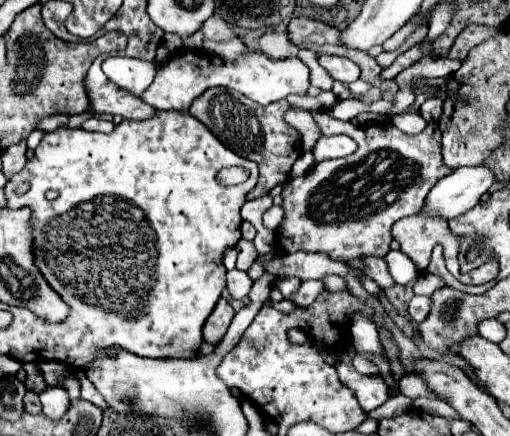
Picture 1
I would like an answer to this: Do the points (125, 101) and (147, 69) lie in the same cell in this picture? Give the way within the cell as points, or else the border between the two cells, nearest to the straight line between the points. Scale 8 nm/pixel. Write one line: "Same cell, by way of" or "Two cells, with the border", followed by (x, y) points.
Two cells, with the border (114, 55), (102, 63), (103, 72), (119, 88), (141, 97)

